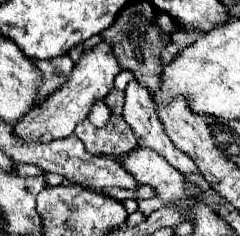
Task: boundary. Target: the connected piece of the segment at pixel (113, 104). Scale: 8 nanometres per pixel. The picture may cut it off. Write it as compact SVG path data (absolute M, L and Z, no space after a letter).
M109 92L105 96L105 104L111 110L111 118L105 124L105 128L96 128L88 119L79 123L74 134L83 140L85 150L89 154L105 154L105 156L119 156L123 152L129 152L135 148L135 136L129 128L129 124L123 122L121 110L123 110L123 92Z

